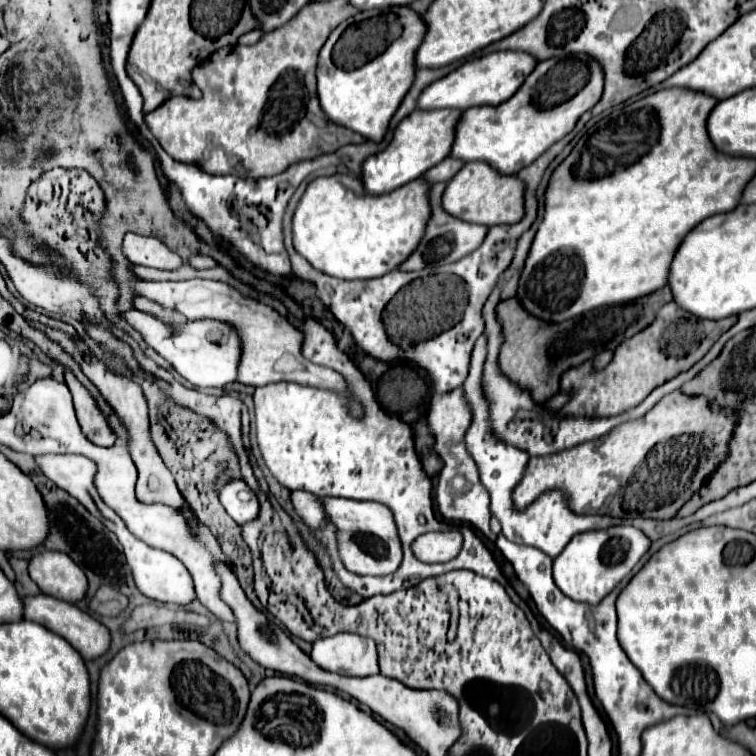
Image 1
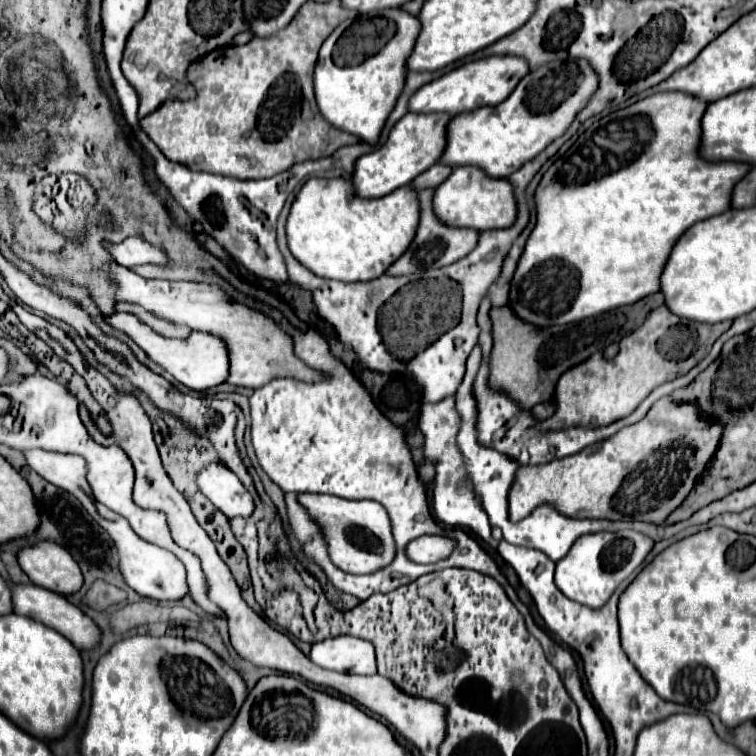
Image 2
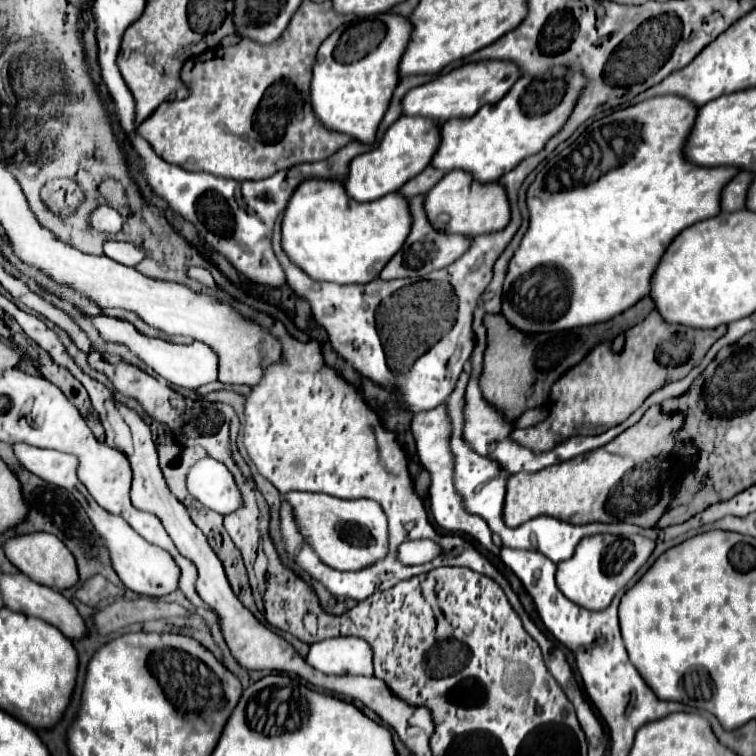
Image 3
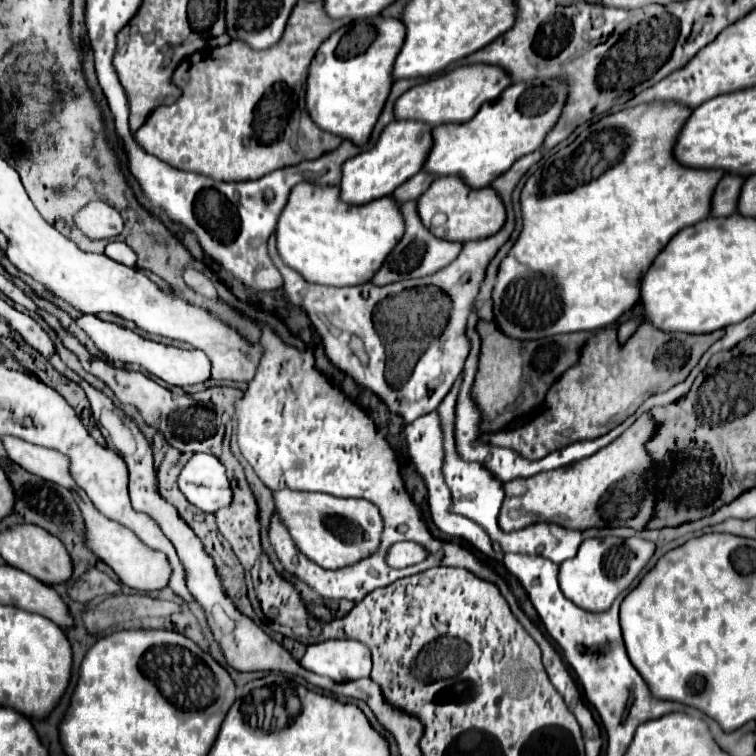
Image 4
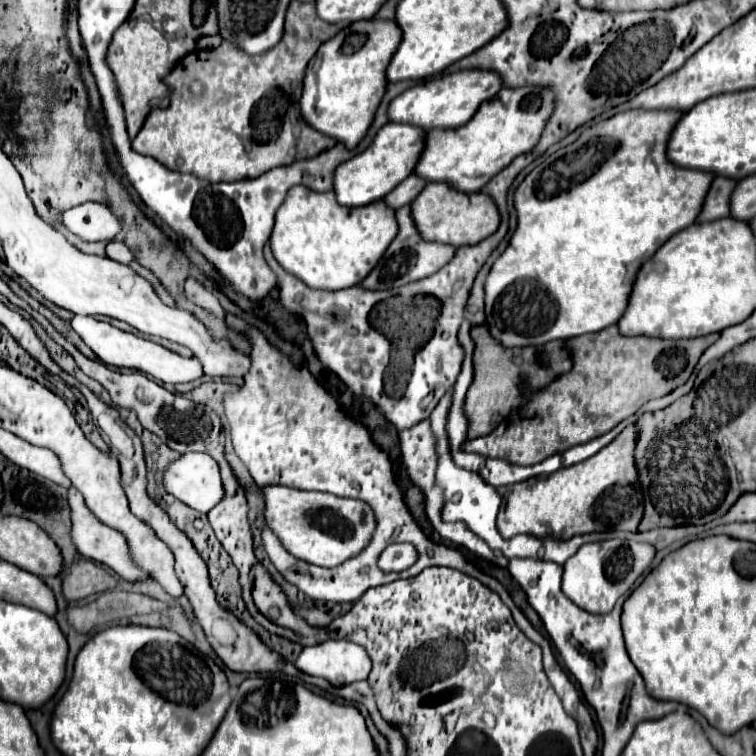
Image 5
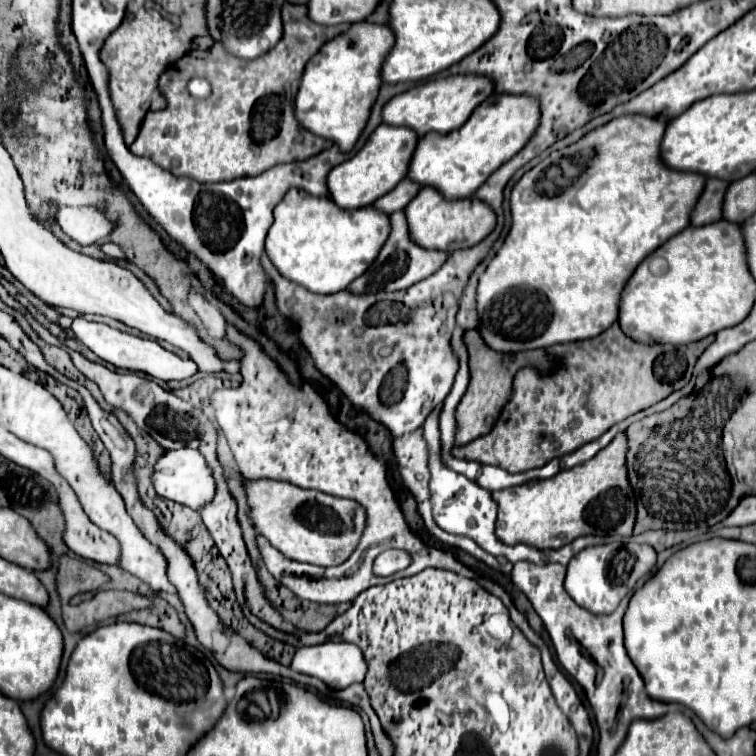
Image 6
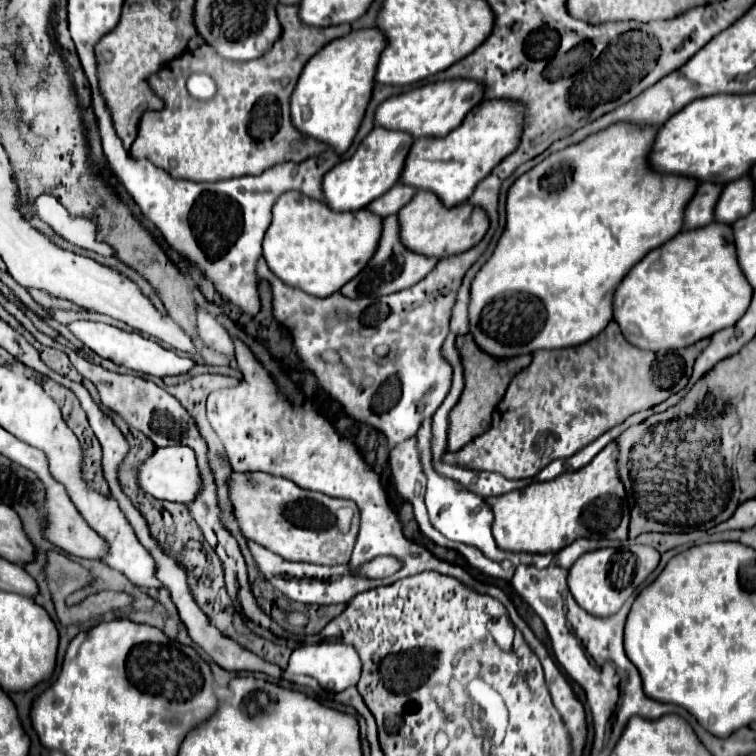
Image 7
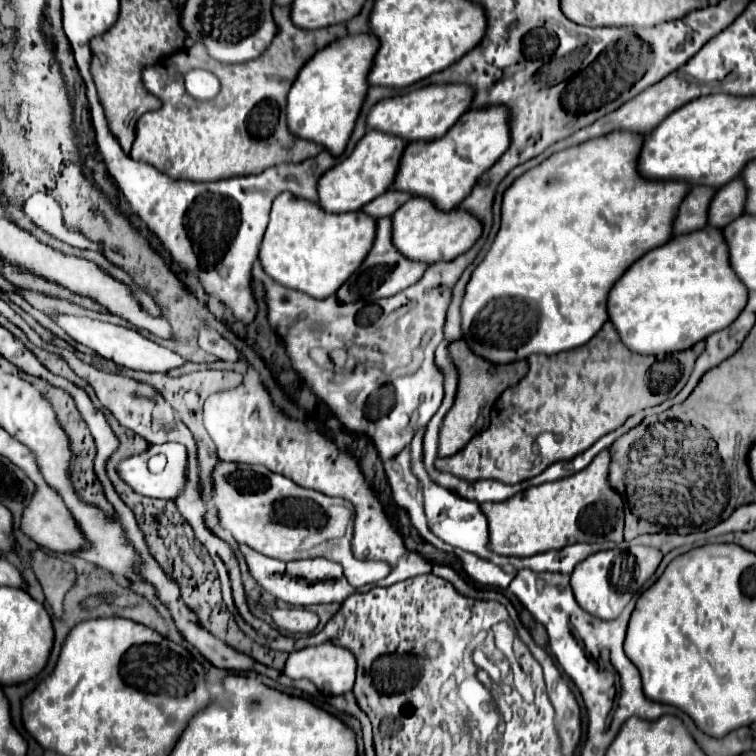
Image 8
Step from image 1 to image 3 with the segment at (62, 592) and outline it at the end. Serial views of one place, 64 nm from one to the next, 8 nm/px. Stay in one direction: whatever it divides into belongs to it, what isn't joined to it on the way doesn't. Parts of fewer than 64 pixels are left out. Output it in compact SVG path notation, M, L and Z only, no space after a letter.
M36 532L36 534L26 534L26 536L12 538L12 540L6 542L4 552L14 566L18 566L30 580L36 580L38 584L44 584L44 586L54 588L54 590L66 590L66 588L72 588L78 582L78 568L76 568L74 556L52 534Z

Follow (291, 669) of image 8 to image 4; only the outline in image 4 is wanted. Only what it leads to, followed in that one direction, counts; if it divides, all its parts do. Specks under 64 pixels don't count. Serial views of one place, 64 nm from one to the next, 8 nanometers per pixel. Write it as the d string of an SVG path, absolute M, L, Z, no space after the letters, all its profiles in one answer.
M324 640L308 646L300 664L320 676L328 676L336 682L368 678L372 670L370 650L356 640Z

